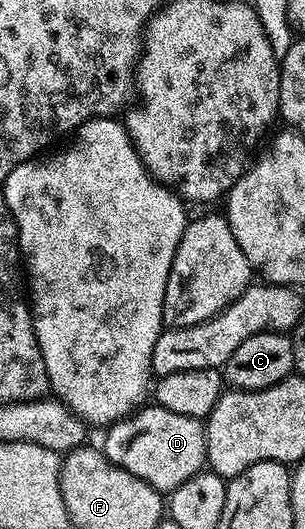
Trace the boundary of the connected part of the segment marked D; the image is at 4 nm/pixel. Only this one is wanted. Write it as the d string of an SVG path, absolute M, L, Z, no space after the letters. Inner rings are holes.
M145 405L133 412L128 419L113 424L104 432L103 450L114 467L122 467L127 473L147 481L155 490L172 493L191 477L195 477L206 466L205 458L205 425L202 420L183 417L179 413L171 413L156 405Z

